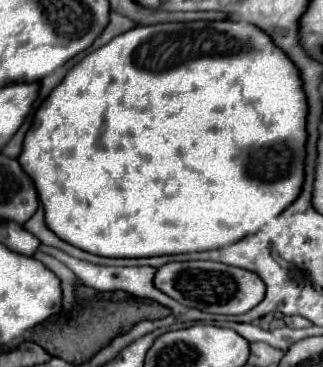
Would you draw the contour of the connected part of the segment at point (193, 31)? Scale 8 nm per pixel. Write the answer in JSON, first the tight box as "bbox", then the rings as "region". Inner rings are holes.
{"bbox":[17,21,307,257],"region":[[[243,21],[137,25],[131,31],[111,39],[107,45],[95,49],[67,71],[63,81],[37,109],[17,161],[35,183],[45,209],[45,225],[59,239],[83,251],[101,257],[153,257],[219,249],[259,231],[271,217],[277,217],[299,195],[307,139],[307,131],[303,129],[303,113],[307,113],[307,105],[303,105],[299,73],[295,73],[291,61],[287,61],[287,57],[283,57],[283,53],[271,45],[271,39],[261,29],[255,29],[255,25]]]}

